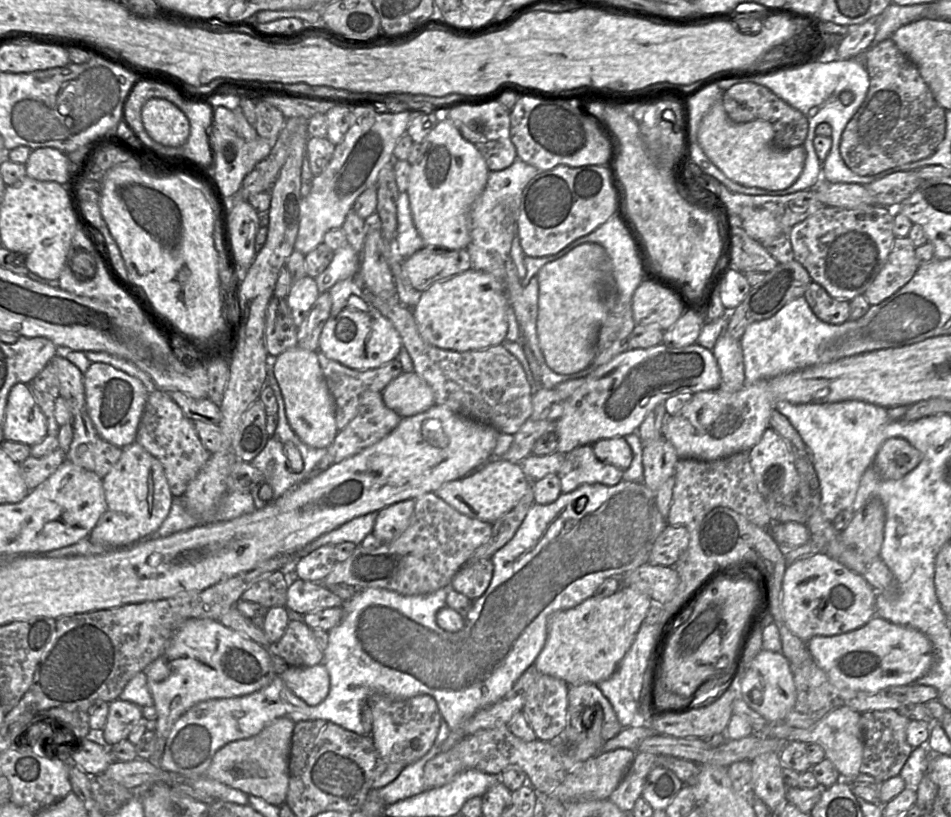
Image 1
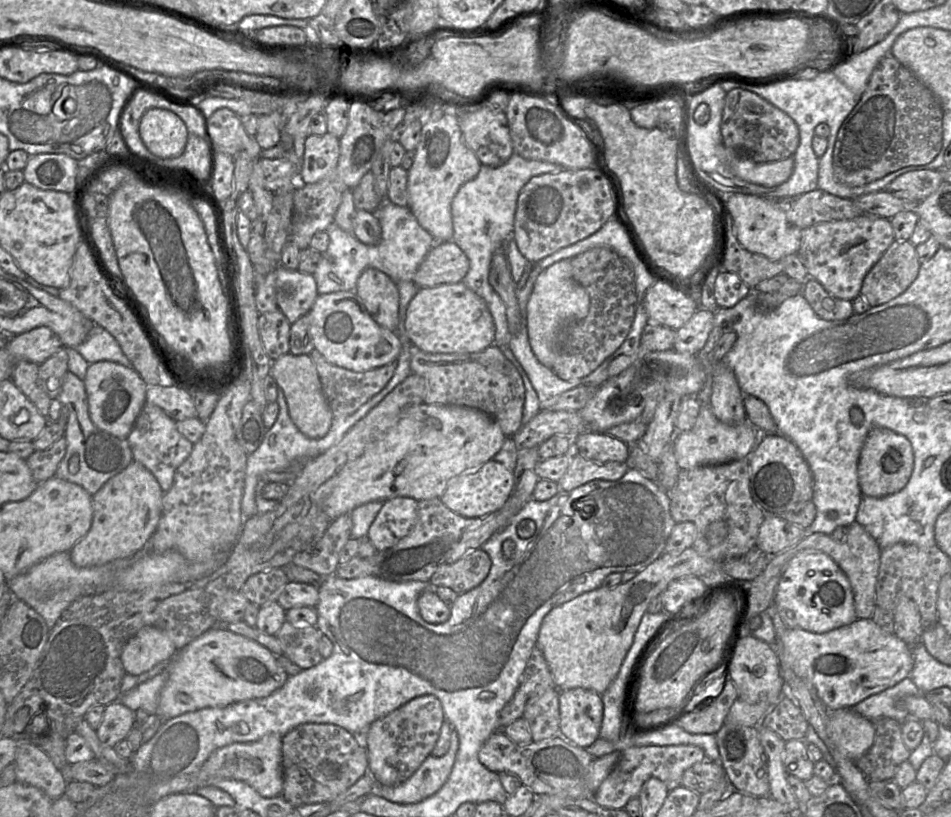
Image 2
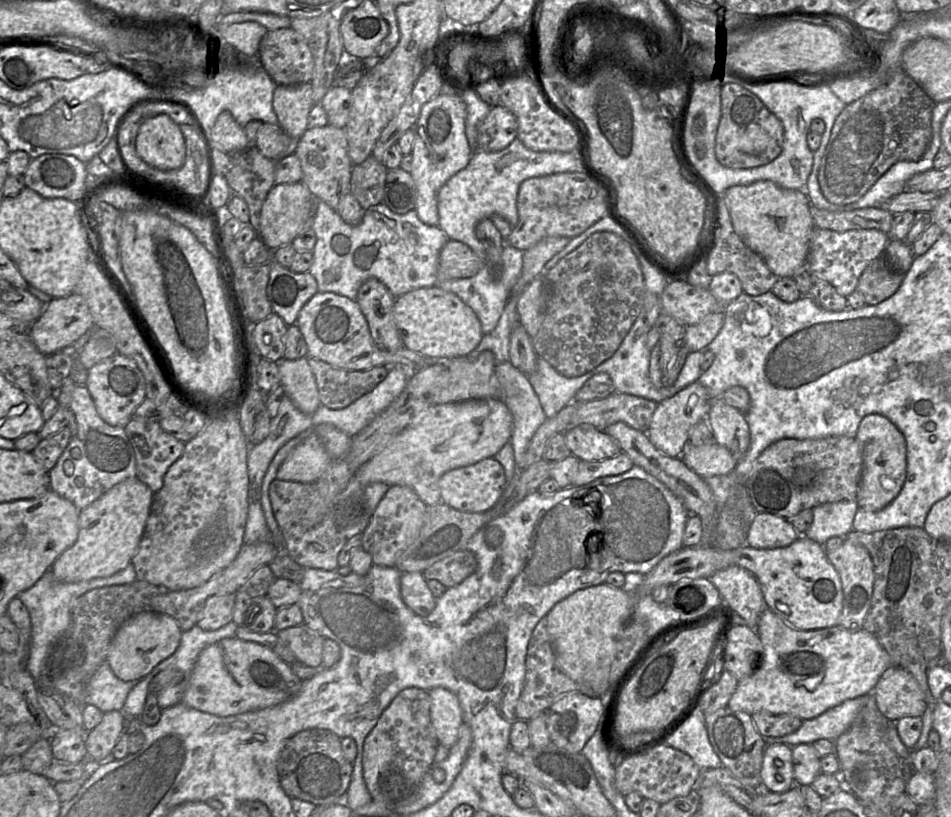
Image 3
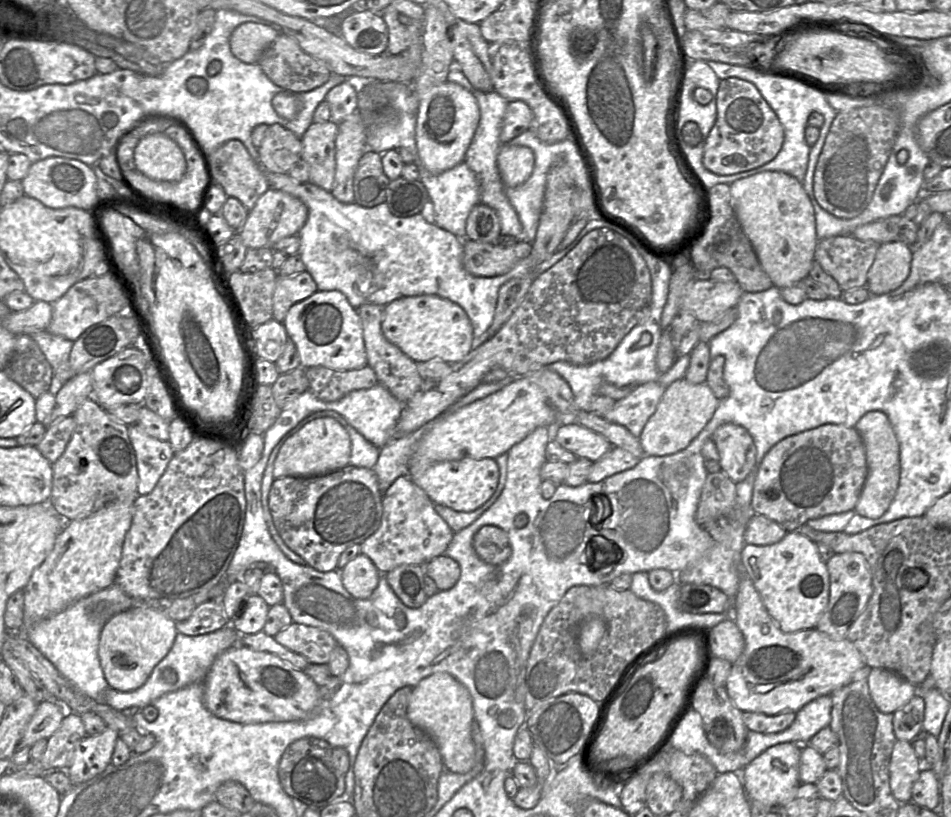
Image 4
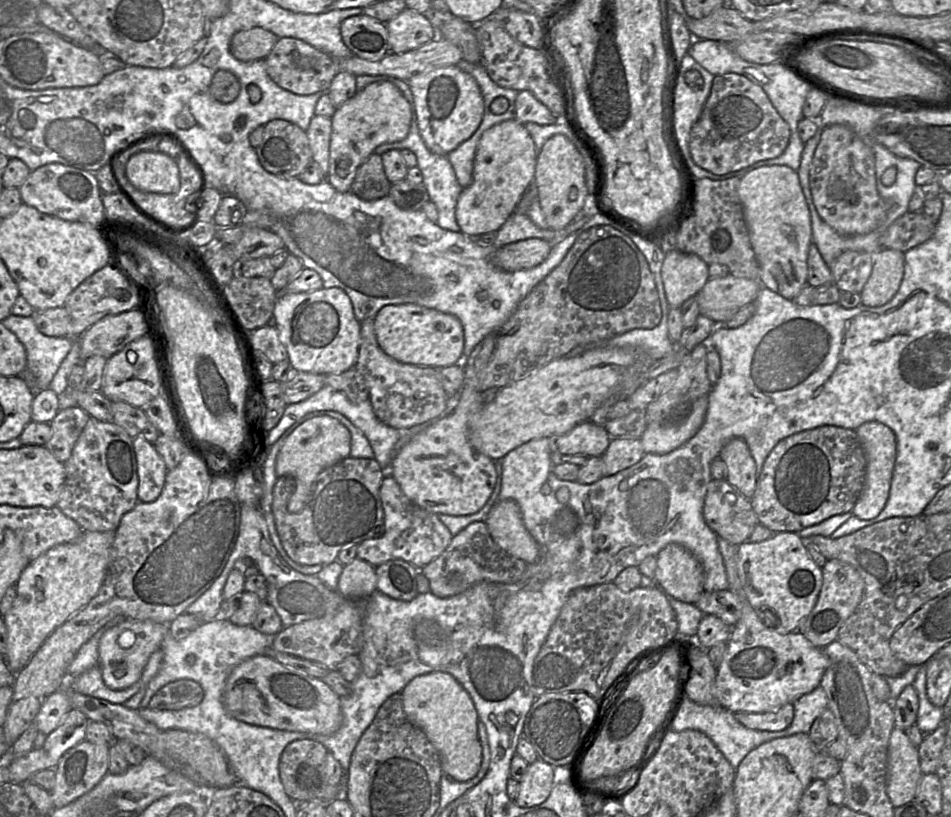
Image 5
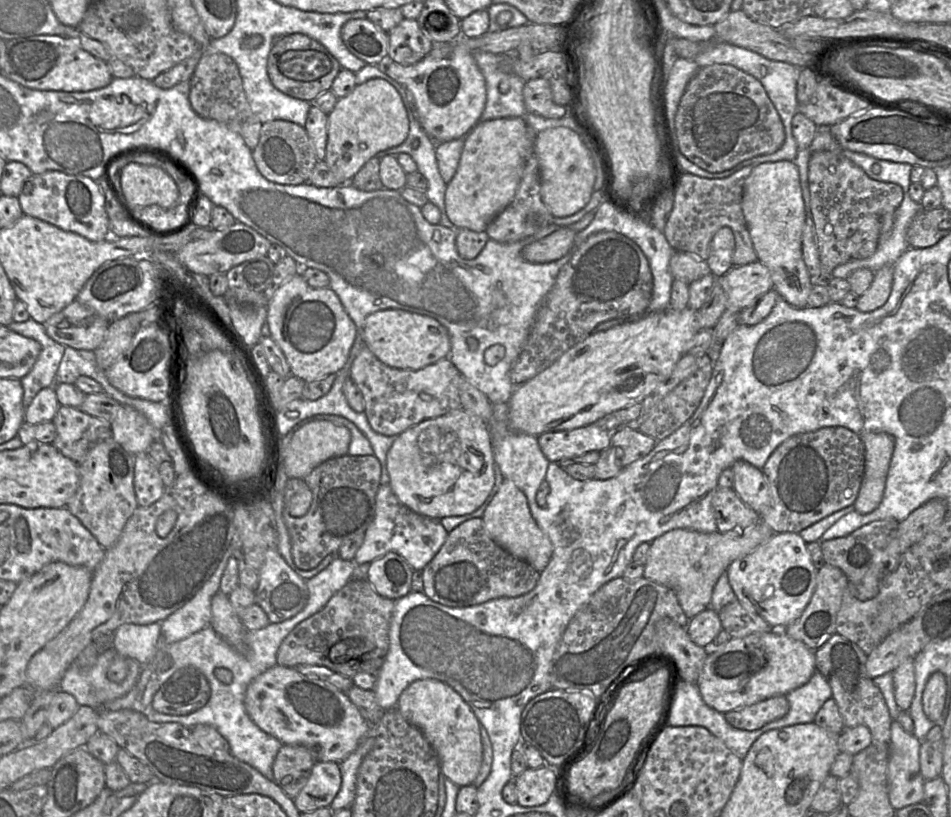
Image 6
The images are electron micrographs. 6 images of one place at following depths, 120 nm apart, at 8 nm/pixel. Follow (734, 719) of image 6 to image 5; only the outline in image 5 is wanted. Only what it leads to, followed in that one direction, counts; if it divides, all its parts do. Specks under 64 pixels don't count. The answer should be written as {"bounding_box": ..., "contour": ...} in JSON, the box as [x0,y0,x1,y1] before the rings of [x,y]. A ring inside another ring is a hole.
{"bounding_box":[734,704,794,732],"contour":[[[786,704],[773,712],[738,712],[734,715],[737,721],[747,728],[775,732],[786,729],[792,723],[794,708],[793,704]]]}

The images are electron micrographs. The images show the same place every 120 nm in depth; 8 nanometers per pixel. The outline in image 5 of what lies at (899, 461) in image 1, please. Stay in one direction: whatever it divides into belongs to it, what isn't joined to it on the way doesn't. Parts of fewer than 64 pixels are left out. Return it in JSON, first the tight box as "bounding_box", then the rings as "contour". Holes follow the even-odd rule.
{"bounding_box":[851,421,897,520],"contour":[[[877,421],[866,422],[855,431],[866,455],[866,474],[863,490],[851,512],[860,519],[870,520],[880,514],[889,498],[897,454],[897,439],[893,430]]]}

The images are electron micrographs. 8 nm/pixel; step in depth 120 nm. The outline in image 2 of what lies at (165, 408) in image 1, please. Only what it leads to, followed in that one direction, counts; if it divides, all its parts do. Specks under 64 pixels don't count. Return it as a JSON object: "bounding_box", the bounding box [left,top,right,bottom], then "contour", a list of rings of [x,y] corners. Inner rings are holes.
{"bounding_box":[127,403,194,493],"contour":[[[145,403],[142,407],[127,436],[127,441],[133,460],[143,465],[154,475],[164,493],[172,487],[175,470],[191,454],[194,445],[179,433],[176,421],[161,408],[150,403]]]}

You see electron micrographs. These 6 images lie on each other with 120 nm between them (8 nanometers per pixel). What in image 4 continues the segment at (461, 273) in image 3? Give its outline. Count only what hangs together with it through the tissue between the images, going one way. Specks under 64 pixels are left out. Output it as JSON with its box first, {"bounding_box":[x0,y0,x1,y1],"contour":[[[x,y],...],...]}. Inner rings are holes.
{"bounding_box":[462,240,532,277],"contour":[[[464,240],[462,264],[473,276],[494,277],[510,271],[519,261],[527,258],[532,243],[517,240],[509,246]]]}

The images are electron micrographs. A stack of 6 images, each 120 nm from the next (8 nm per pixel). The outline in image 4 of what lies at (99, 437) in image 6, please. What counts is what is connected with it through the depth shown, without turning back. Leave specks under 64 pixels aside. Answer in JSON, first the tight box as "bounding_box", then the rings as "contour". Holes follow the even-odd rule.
{"bounding_box":[35,415,75,464],"contour":[[[73,415],[66,416],[47,426],[44,437],[35,447],[53,464],[65,451],[74,429],[75,420]]]}

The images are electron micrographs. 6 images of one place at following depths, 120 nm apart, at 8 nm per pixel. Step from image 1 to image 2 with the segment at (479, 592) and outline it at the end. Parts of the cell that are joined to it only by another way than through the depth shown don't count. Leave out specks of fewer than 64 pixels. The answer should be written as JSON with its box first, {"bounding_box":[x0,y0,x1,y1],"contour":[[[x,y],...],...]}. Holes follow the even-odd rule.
{"bounding_box":[429,549,491,595],"contour":[[[475,549],[452,564],[441,565],[429,582],[449,587],[460,595],[480,585],[488,576],[491,564],[491,558],[484,550]]]}

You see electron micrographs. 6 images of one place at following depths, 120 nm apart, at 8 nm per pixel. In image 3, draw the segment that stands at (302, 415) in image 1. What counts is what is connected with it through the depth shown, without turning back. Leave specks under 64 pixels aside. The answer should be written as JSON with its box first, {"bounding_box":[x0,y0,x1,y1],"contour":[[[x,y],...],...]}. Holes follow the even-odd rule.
{"bounding_box":[278,358,321,414],"contour":[[[282,358],[278,363],[280,384],[286,395],[303,413],[313,414],[321,405],[317,384],[308,364],[308,358]]]}

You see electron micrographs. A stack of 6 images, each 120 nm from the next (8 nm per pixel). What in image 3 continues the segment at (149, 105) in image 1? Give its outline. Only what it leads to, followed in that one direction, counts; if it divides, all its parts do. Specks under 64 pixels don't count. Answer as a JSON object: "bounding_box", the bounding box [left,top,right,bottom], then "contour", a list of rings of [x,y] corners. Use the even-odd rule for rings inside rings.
{"bounding_box":[137,112,186,171],"contour":[[[164,112],[148,115],[138,129],[137,155],[160,171],[180,168],[186,158],[186,145],[180,125]]]}

